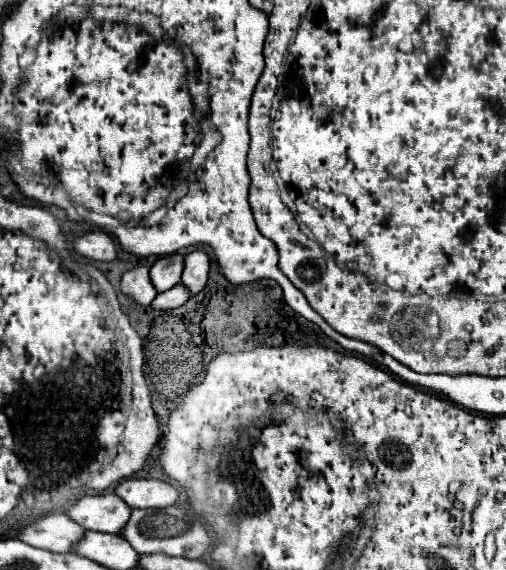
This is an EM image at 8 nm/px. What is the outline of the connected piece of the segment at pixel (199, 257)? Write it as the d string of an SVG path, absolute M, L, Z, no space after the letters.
M194 251L184 257L184 271L182 271L182 285L188 287L190 295L196 295L204 289L208 281L210 259L204 251Z

